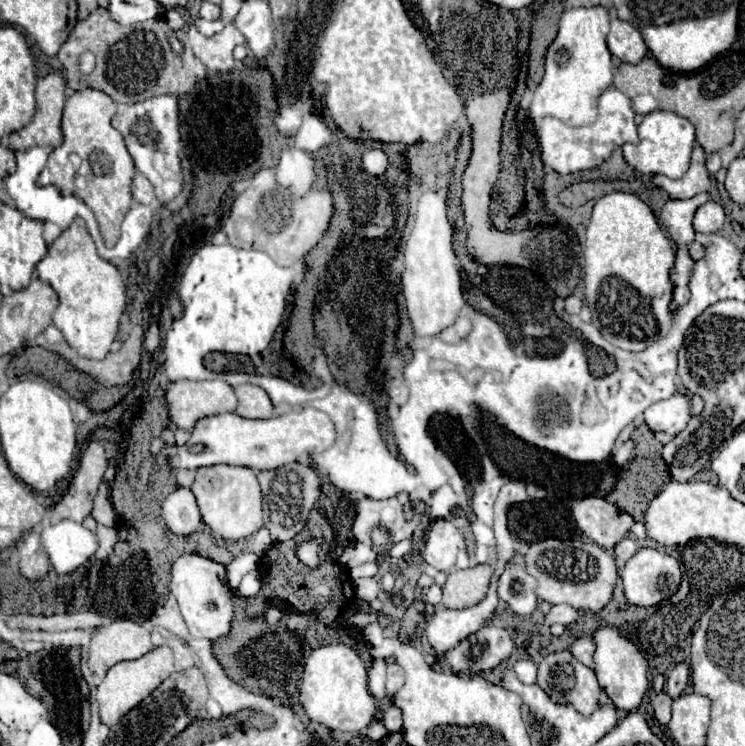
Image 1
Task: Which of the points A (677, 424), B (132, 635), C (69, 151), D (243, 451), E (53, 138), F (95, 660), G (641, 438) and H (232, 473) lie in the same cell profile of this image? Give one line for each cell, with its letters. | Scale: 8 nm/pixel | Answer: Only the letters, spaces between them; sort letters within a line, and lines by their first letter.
A
B F
C
D
E
G
H

